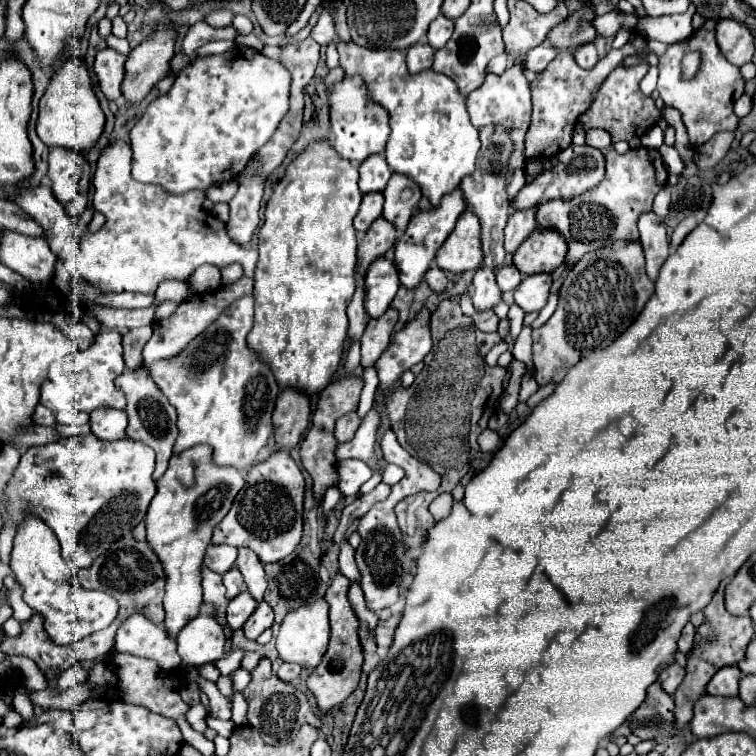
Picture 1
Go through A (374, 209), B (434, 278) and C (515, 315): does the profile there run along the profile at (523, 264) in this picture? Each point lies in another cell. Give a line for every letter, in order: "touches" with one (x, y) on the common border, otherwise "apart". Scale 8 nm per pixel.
A: apart
B: apart
C: apart

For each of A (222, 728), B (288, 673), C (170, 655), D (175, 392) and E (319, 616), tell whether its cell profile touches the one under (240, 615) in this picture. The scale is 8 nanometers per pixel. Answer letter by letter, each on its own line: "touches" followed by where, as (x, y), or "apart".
A: apart
B: apart
C: apart
D: apart
E: apart

